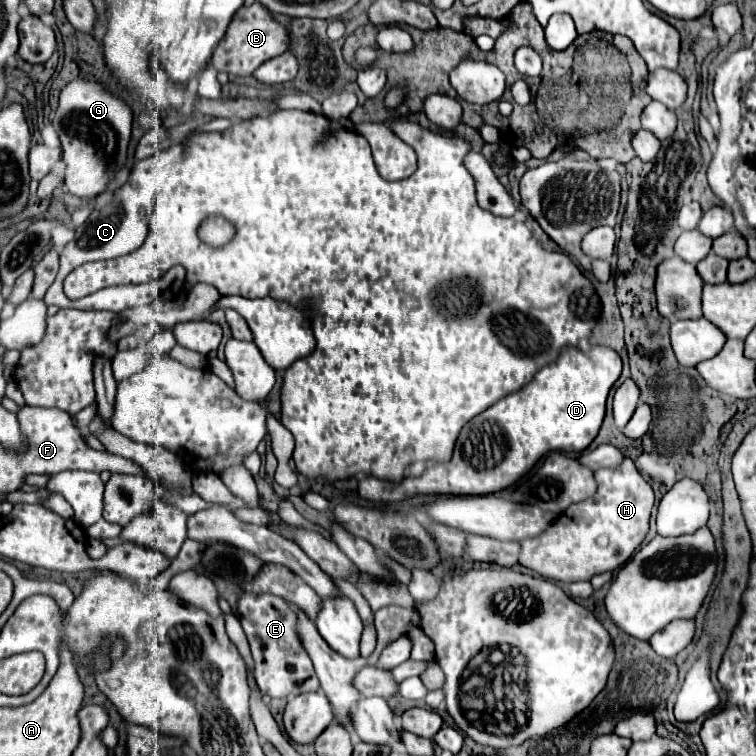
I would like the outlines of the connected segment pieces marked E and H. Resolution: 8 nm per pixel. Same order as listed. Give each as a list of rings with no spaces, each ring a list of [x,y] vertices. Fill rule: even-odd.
[[[242,594],[234,614],[240,620],[250,642],[252,658],[256,662],[254,676],[262,694],[270,698],[288,698],[320,690],[312,660],[298,640],[298,616],[294,616],[294,608],[290,608],[286,600],[272,594]]]
[[[630,458],[618,468],[596,472],[598,490],[592,498],[572,504],[544,534],[522,540],[520,564],[544,578],[560,582],[590,580],[594,574],[614,572],[636,552],[650,528],[654,490]]]

